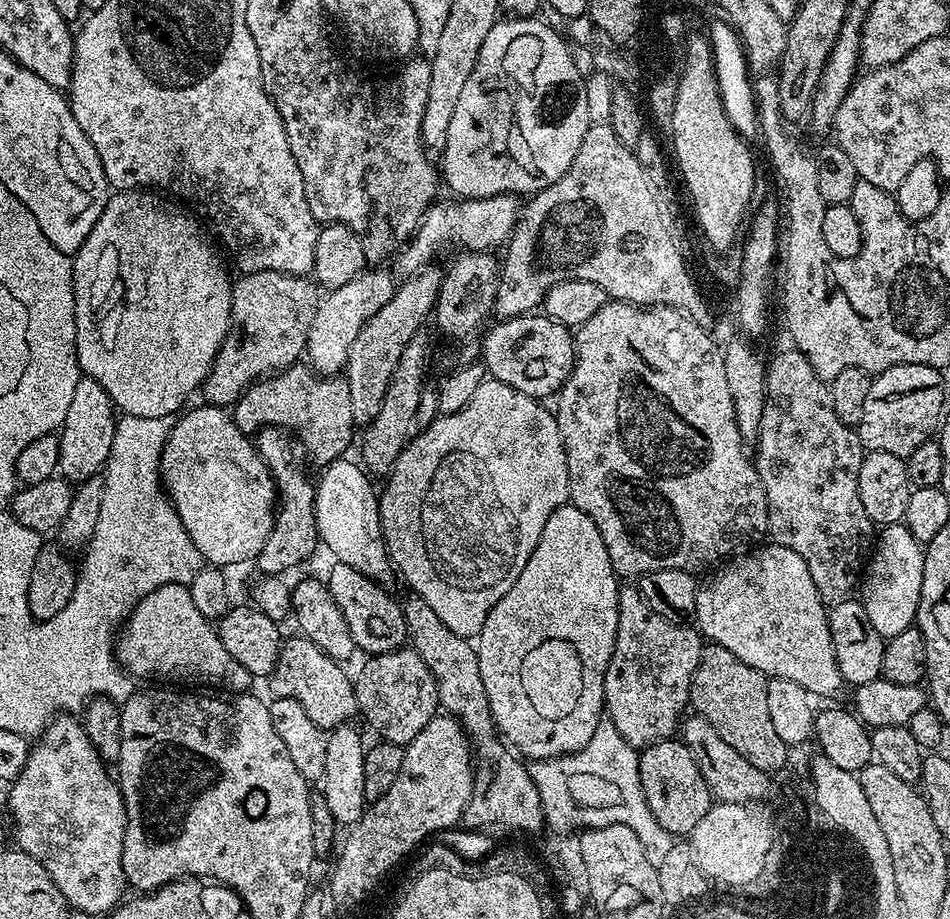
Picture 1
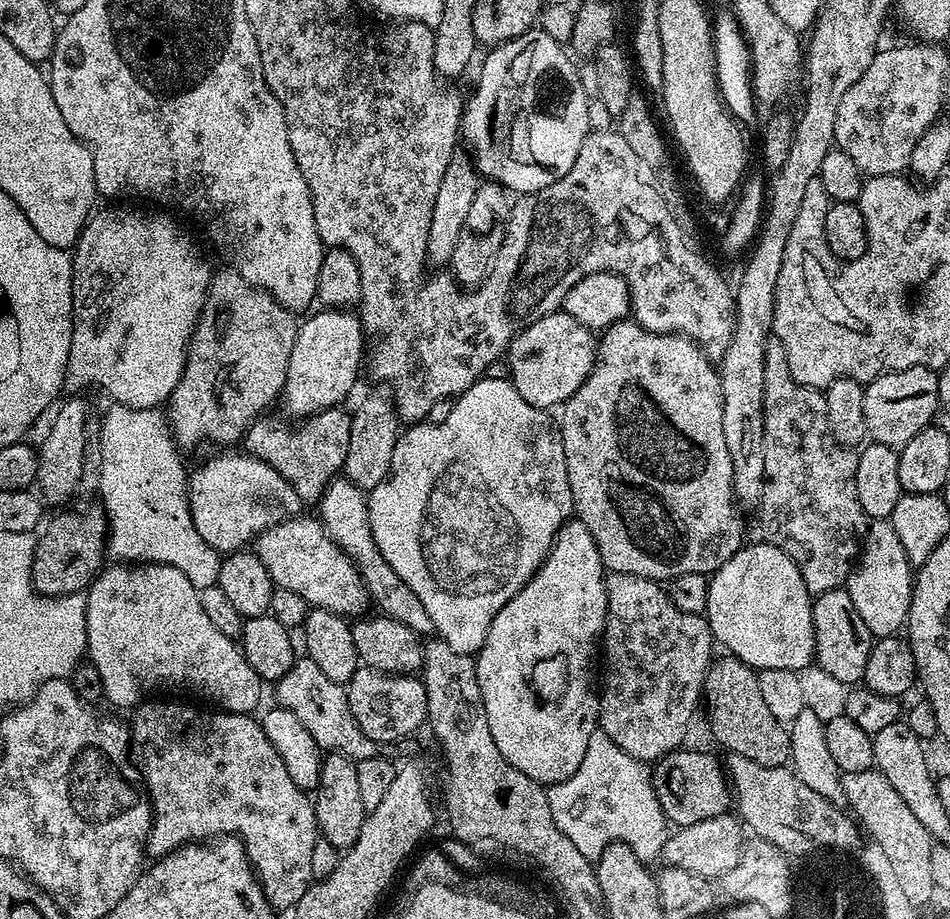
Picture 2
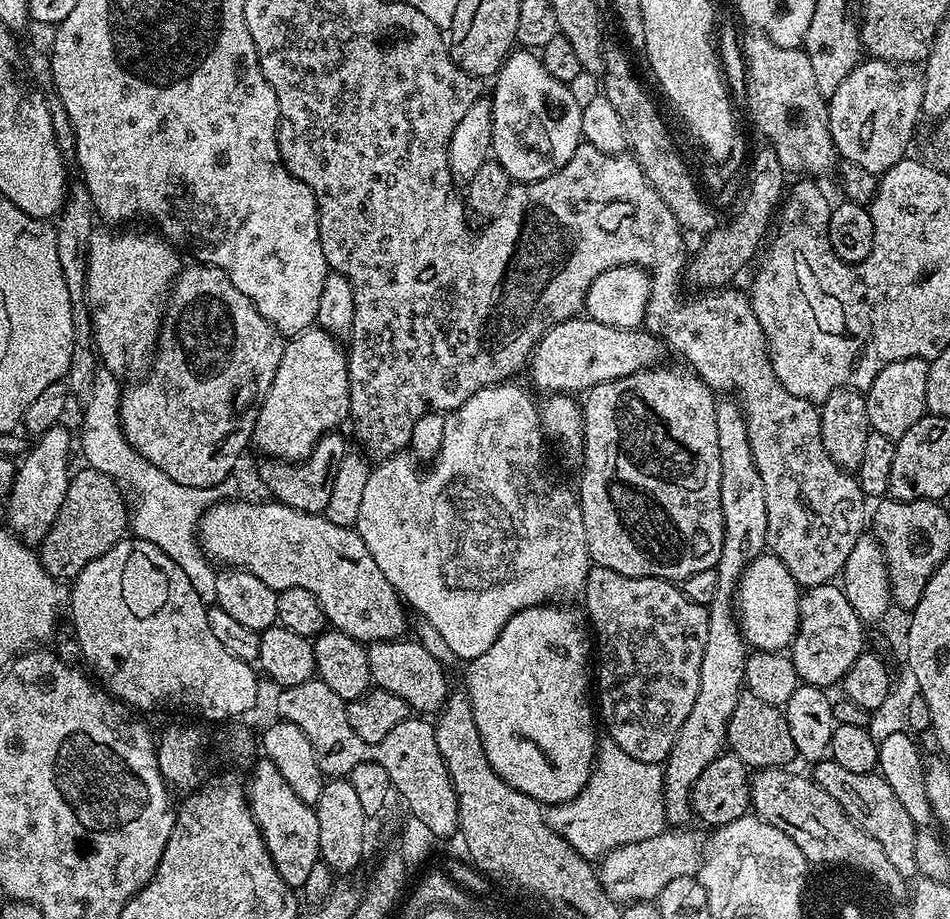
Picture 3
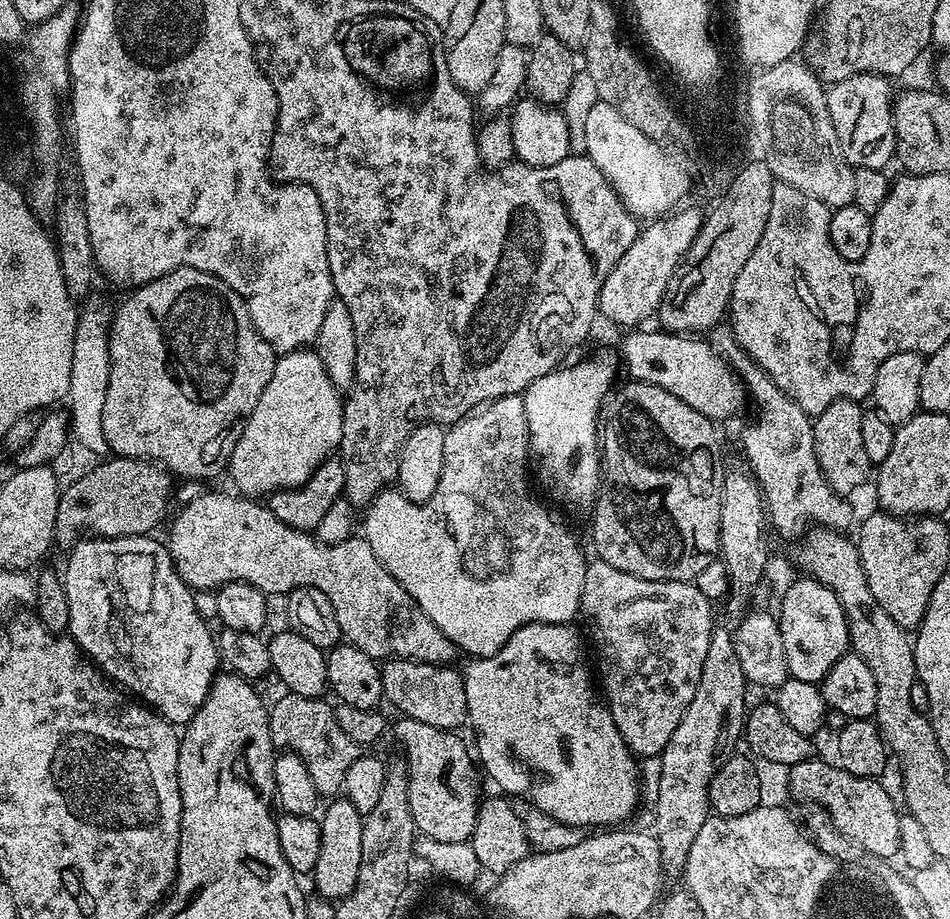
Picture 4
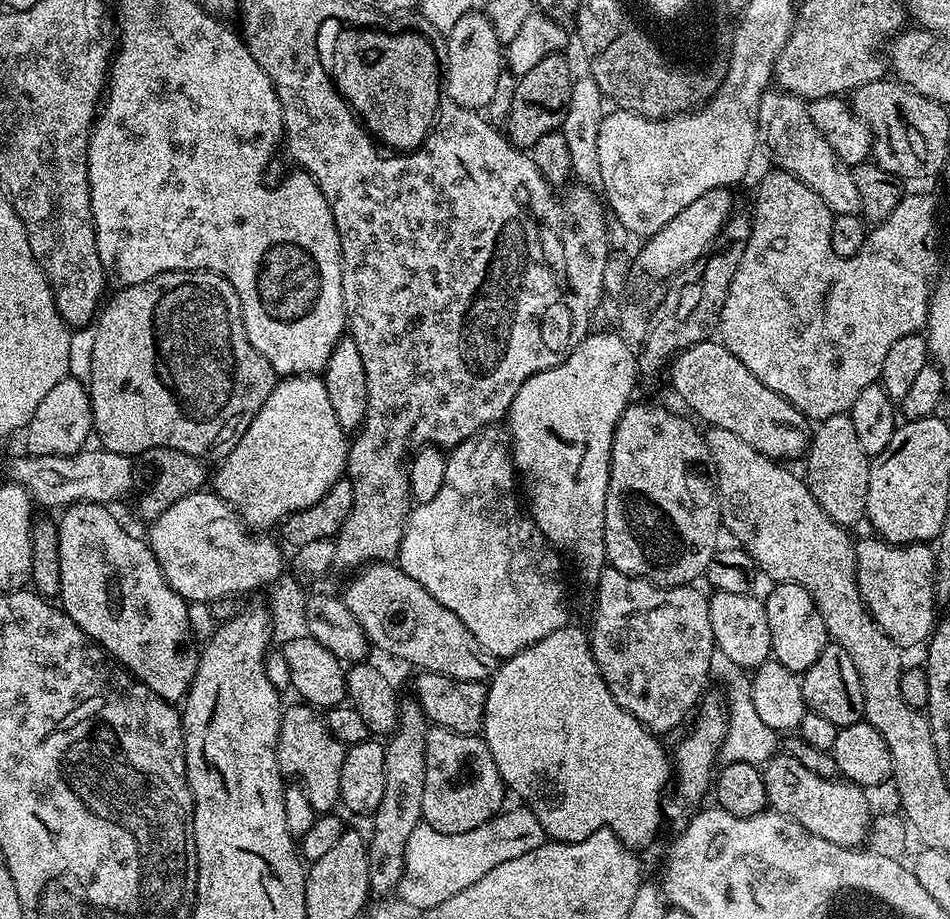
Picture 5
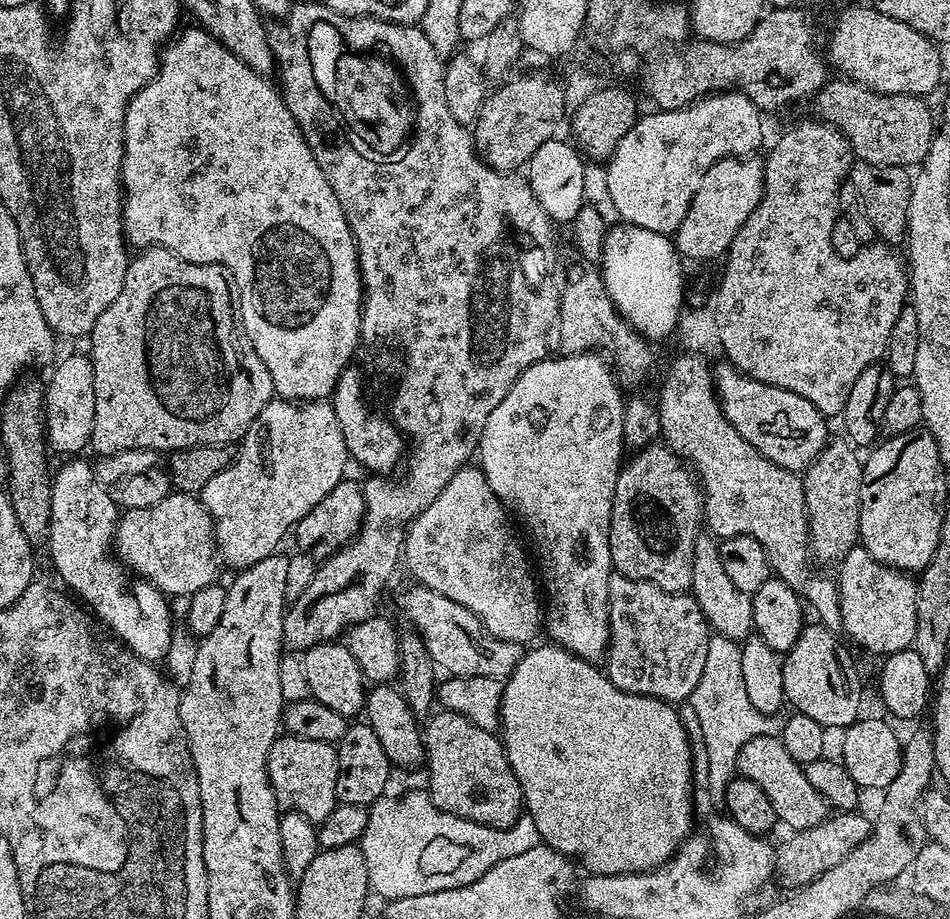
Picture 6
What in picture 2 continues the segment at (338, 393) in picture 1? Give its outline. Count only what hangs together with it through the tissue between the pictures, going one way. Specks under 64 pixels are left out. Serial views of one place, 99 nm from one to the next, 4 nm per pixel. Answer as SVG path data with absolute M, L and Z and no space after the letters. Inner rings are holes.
M340 406L324 408L299 422L275 420L272 414L265 414L244 431L243 451L282 474L303 502L320 502L328 485L343 473L346 450L350 450L352 417L344 410Z

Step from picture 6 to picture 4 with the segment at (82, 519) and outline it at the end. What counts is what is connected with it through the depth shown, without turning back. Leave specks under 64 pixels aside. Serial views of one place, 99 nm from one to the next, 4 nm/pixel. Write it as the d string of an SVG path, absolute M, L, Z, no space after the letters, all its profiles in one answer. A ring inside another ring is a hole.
M151 535L147 536L93 536L80 538L71 545L72 553L68 556L68 565L62 571L64 589L66 590L66 602L70 602L70 622L68 623L67 635L76 641L81 652L87 654L92 663L121 689L127 690L135 699L145 703L154 712L159 712L164 719L169 720L173 726L187 726L198 714L202 702L206 702L208 692L212 688L212 683L216 681L218 669L222 661L216 647L216 636L211 632L209 621L204 620L198 614L195 605L193 589L178 574L178 570L172 564L172 556L168 553L167 547L160 544Z

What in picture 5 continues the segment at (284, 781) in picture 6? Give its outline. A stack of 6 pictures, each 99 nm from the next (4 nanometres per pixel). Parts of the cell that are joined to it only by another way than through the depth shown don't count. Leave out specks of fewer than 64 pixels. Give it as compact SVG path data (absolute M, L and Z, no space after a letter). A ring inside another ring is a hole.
M295 702L283 709L280 721L280 733L276 743L276 757L280 763L281 773L291 778L297 772L299 783L310 798L310 806L318 814L328 814L337 807L340 798L340 779L342 778L342 762L346 746L324 723L317 709L303 703Z

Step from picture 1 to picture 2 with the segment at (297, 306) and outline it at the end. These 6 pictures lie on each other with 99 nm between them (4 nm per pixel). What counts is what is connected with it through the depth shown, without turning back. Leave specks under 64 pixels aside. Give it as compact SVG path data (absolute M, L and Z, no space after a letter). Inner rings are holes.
M225 270L213 275L208 296L204 299L204 310L196 321L196 329L192 331L192 341L188 343L184 376L166 405L172 439L181 449L204 444L207 440L212 444L224 444L220 446L236 446L243 441L244 431L265 415L271 409L268 407L275 400L277 403L283 393L297 327L298 320L293 313L283 308L269 292L243 280L237 272Z

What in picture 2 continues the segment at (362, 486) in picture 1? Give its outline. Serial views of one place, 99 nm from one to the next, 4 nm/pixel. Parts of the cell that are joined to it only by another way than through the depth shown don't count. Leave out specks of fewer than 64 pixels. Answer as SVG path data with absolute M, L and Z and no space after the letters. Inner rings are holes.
M337 477L329 485L323 494L319 508L322 512L322 523L330 533L336 544L340 545L345 553L353 560L353 564L360 569L360 576L367 587L371 603L383 615L394 618L395 621L408 625L421 638L431 637L436 627L426 611L426 606L418 599L418 594L410 589L410 586L395 574L390 564L382 557L374 542L373 531L370 530L367 497L360 488L354 486L345 477Z

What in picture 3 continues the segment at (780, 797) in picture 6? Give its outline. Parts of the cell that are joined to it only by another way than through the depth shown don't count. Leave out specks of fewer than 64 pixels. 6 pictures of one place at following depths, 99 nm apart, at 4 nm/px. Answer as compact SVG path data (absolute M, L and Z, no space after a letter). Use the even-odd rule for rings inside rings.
M830 758L815 761L813 772L810 772L811 779L816 781L830 798L834 798L846 810L846 814L866 834L878 838L882 842L882 850L890 854L890 862L906 878L917 875L916 870L916 833L918 827L915 822L906 814L906 809L898 800L894 790L887 784L880 774L867 772L866 774L854 774L843 766L838 766Z

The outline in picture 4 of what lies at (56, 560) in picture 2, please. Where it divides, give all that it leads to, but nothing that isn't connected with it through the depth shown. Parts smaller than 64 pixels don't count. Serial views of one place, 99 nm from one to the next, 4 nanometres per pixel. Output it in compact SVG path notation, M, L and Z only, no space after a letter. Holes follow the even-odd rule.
M116 456L107 462L96 462L72 485L60 493L56 515L56 534L72 542L81 535L80 528L93 536L147 536L164 520L168 503L174 500L173 473L162 464L147 458Z

